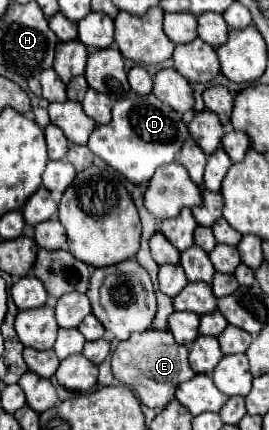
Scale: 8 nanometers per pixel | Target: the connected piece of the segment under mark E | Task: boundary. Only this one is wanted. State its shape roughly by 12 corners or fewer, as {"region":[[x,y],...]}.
{"region":[[149,330],[119,342],[113,376],[153,410],[195,376],[189,348]]}

